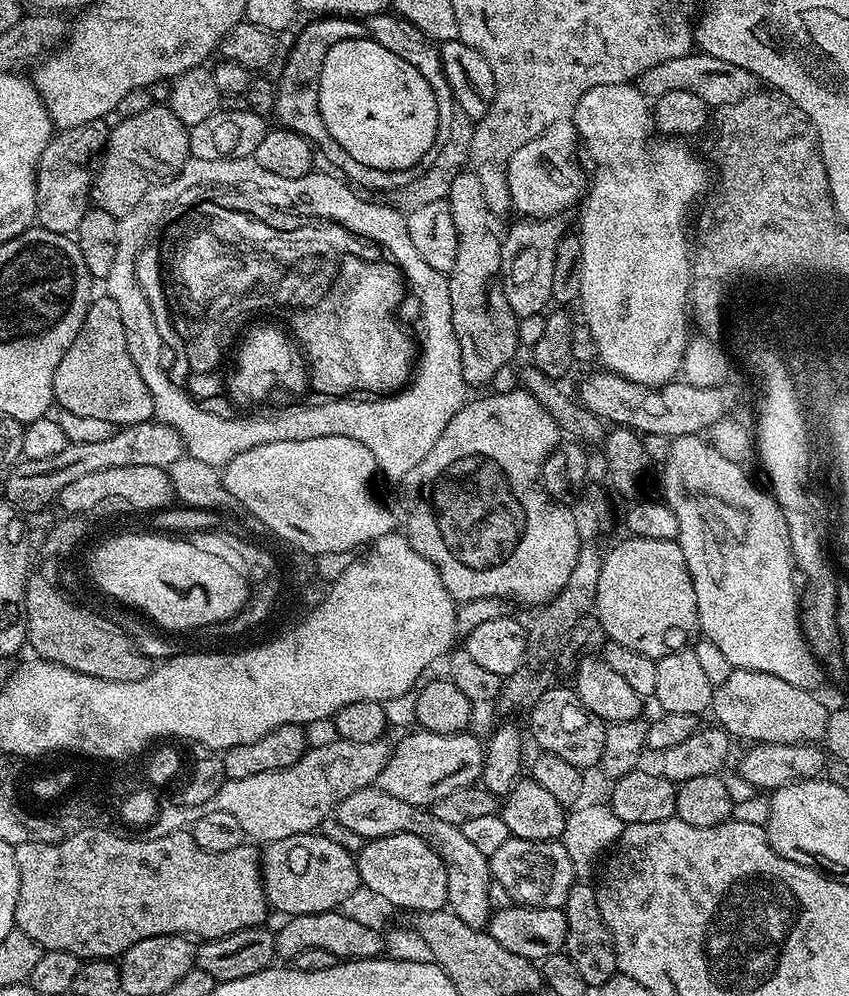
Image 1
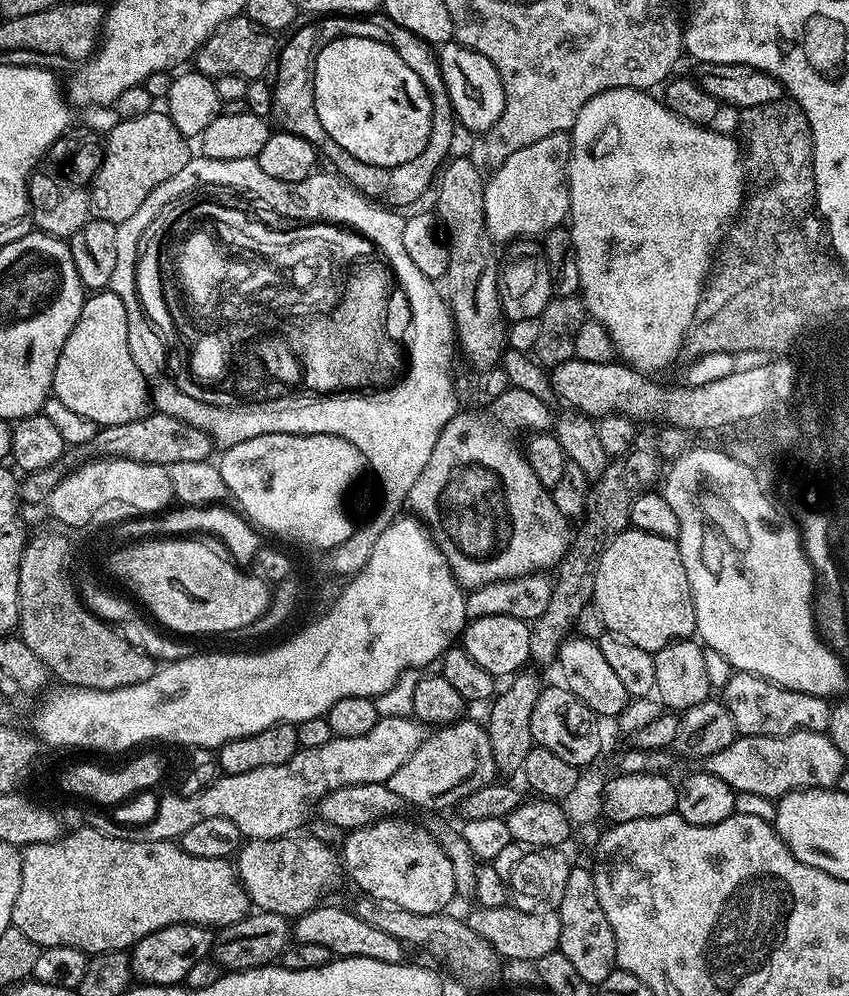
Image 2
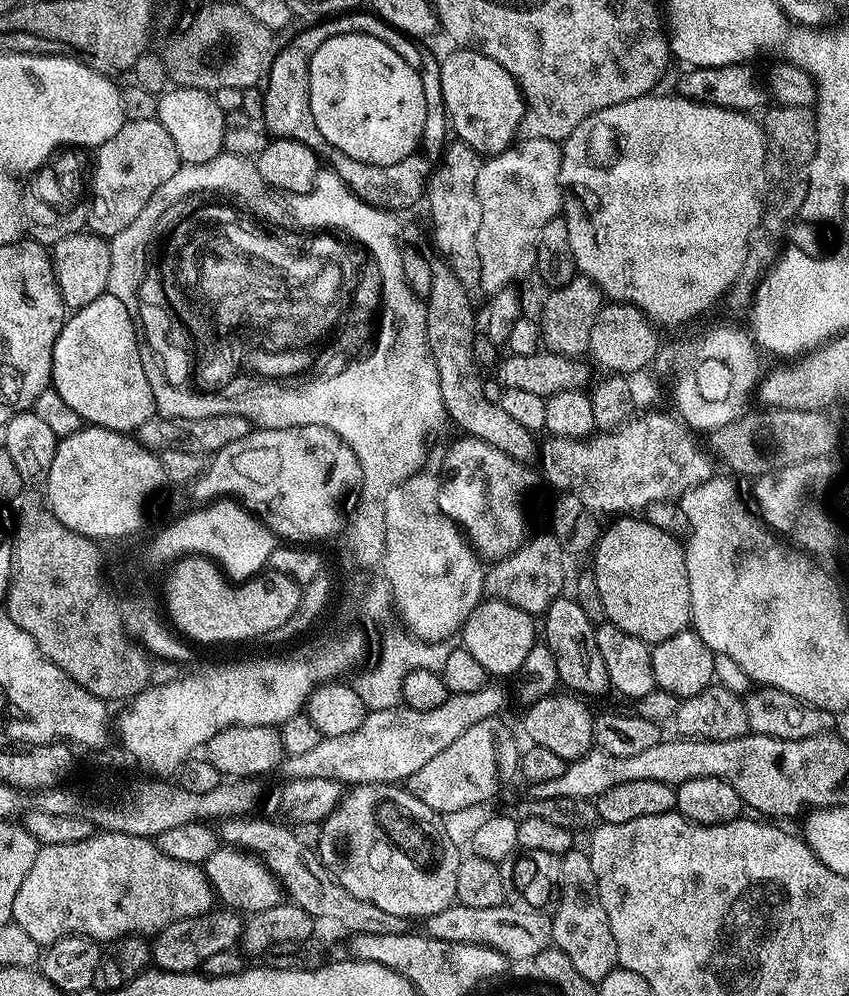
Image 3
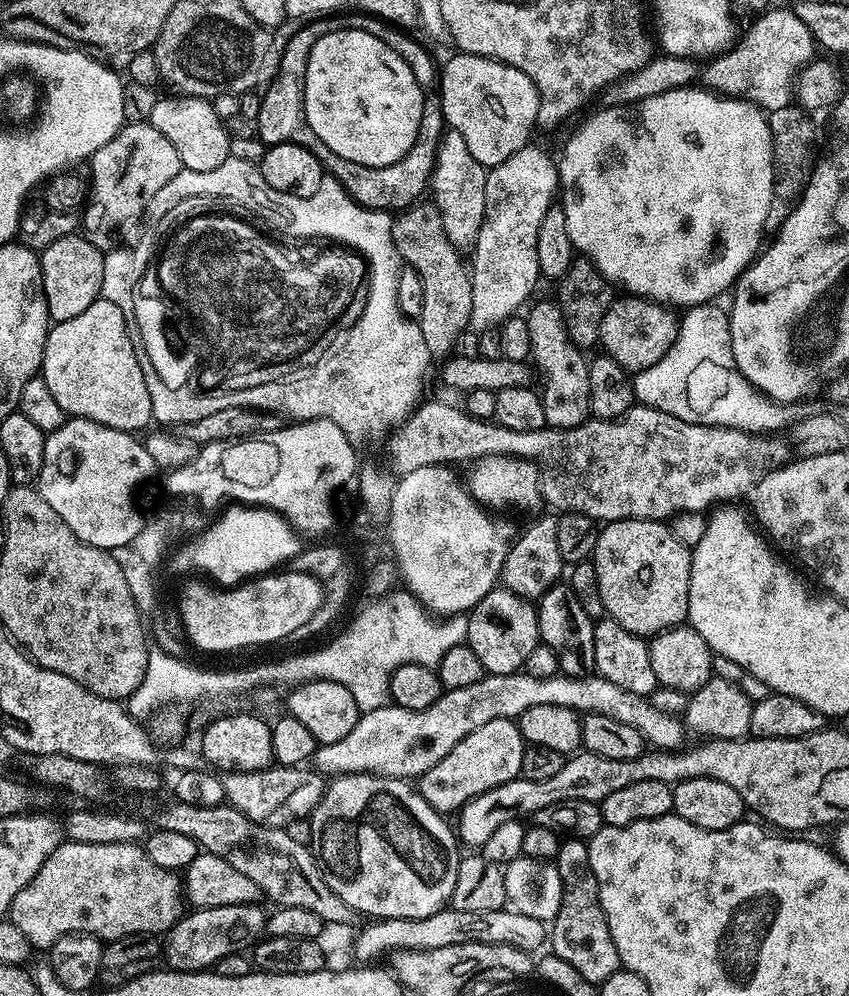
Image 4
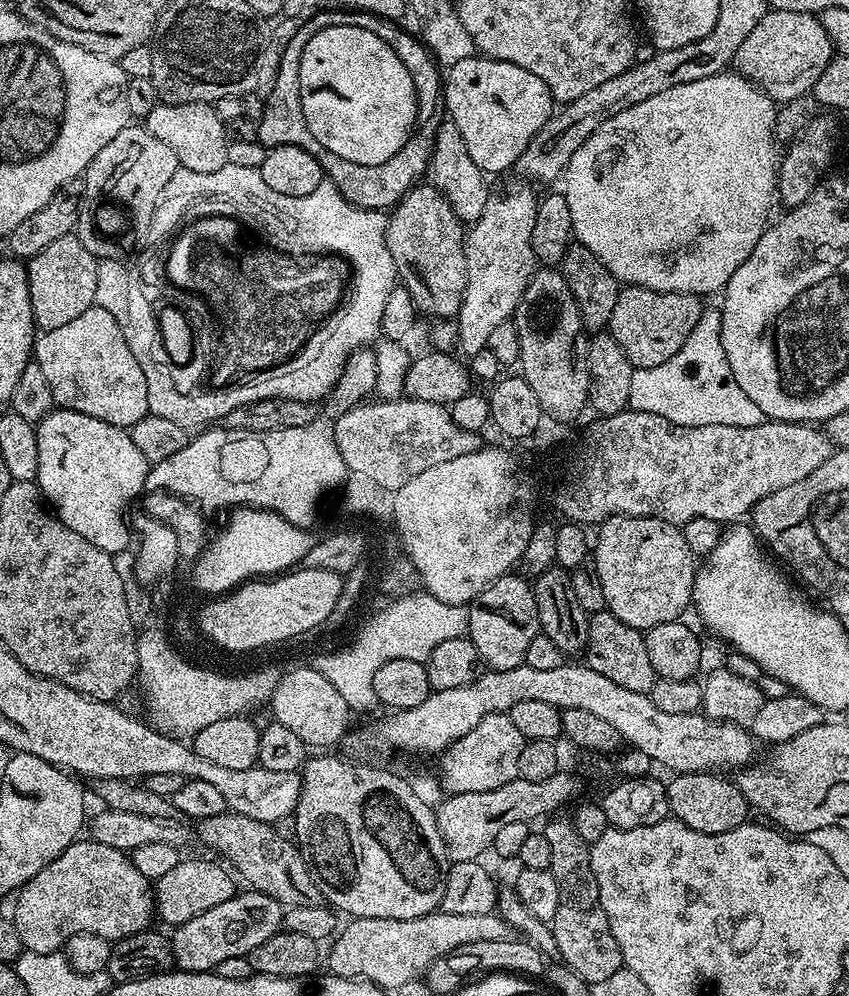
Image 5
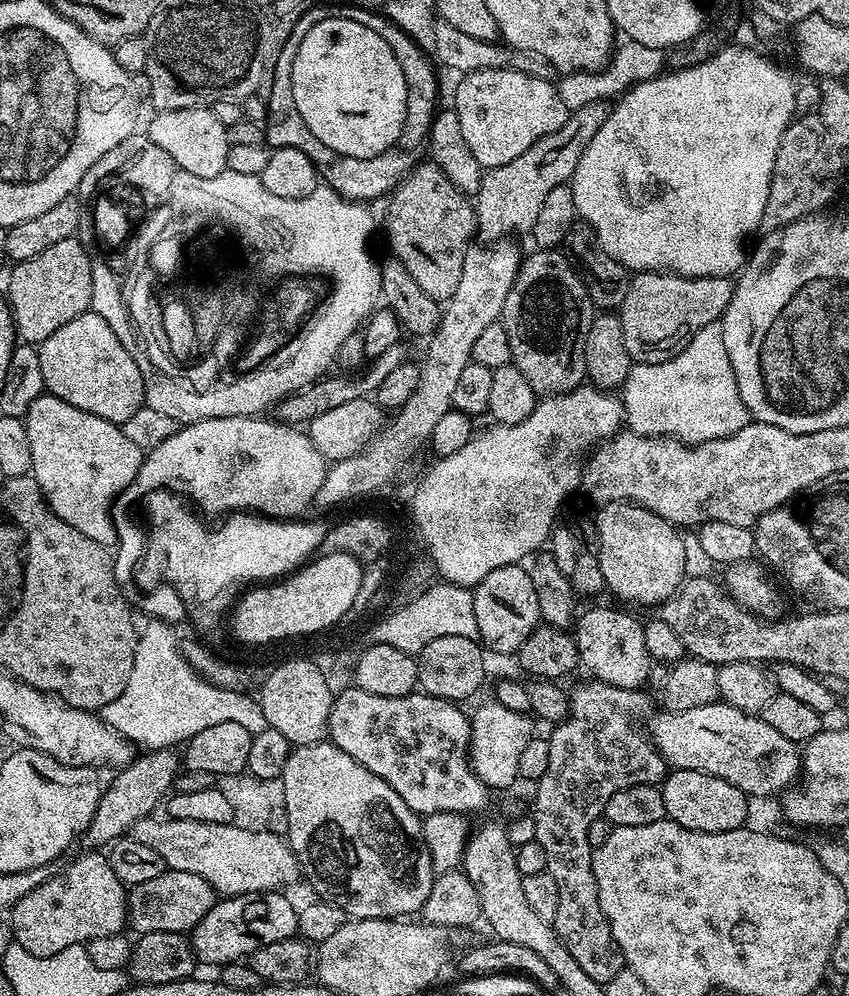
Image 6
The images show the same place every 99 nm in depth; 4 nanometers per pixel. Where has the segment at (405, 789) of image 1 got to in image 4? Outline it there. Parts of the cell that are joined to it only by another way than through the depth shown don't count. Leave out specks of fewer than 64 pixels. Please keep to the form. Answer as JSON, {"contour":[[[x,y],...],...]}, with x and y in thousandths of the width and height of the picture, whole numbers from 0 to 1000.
{"contour":[[[582,721],[572,725],[572,729],[563,729],[558,737],[549,737],[544,745],[525,757],[525,761],[506,769],[506,773],[492,781],[495,800],[514,815],[541,816],[547,808],[563,801],[563,797],[572,797],[572,793],[582,793],[582,789],[609,782],[618,750],[617,738],[612,736],[612,728],[607,722]]]}

